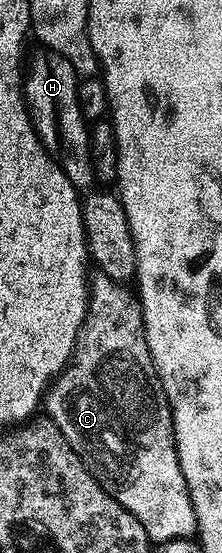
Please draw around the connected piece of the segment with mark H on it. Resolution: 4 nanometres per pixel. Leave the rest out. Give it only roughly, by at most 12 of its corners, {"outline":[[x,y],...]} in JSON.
{"outline":[[53,49],[28,58],[29,118],[78,191],[94,184],[76,71]]}

